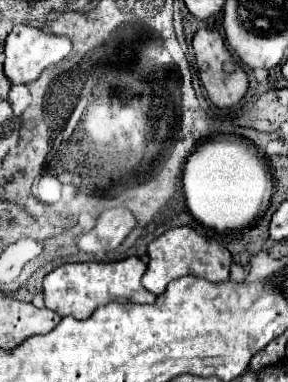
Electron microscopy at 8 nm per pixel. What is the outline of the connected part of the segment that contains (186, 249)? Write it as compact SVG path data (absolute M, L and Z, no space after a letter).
M189 226L171 228L165 234L161 234L157 240L149 244L147 256L149 256L149 264L143 276L143 286L157 296L167 288L171 280L181 276L199 276L209 282L225 282L229 278L229 266L231 266L229 250L217 240L197 234Z

